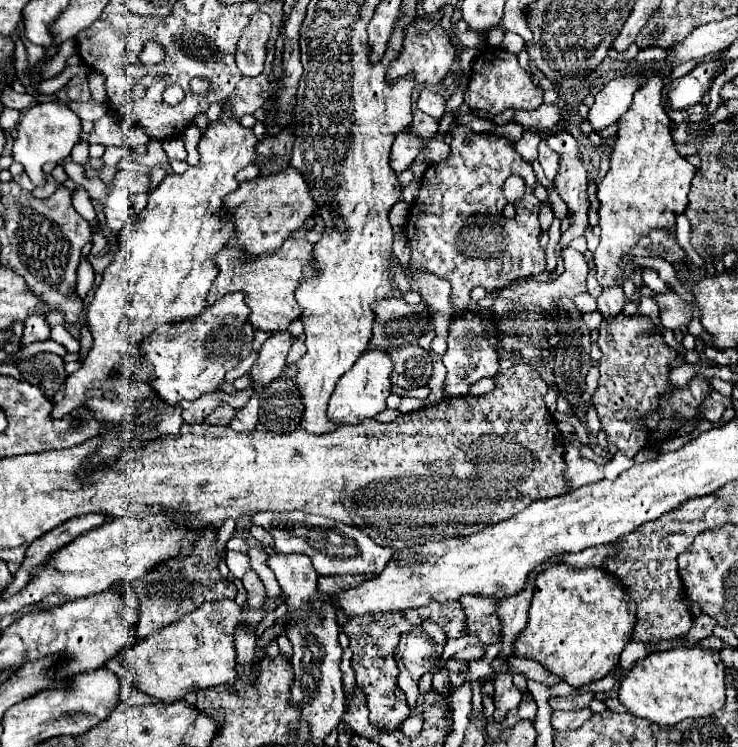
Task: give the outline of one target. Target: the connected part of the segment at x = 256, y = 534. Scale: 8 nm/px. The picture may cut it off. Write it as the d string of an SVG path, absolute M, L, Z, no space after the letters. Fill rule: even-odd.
M251 526L251 536L257 540L257 544L263 548L263 552L267 552L267 548L271 548L273 546L273 538L271 538L271 534L267 532L267 530L263 530L263 528L259 528L259 526Z

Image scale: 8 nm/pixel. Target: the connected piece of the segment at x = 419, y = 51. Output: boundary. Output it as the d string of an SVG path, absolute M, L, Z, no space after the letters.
M409 26L409 30L405 32L405 38L403 38L403 50L401 54L389 64L387 72L385 72L385 82L387 84L393 84L397 82L399 78L405 78L405 76L411 76L415 80L415 84L425 84L425 86L431 86L438 84L447 76L447 70L451 70L453 62L455 62L455 46L451 44L449 36L445 34L445 30L441 26L429 30L427 34L419 34L415 30L417 26Z

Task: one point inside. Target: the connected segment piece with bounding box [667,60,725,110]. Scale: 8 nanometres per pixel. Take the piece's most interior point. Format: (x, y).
(687, 91)

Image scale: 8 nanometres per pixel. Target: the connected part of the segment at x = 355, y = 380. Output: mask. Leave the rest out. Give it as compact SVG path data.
M365 352L361 358L355 362L355 366L341 376L337 382L329 408L327 408L327 418L335 424L361 424L365 418L375 418L379 412L383 412L385 398L391 394L391 370L393 364L389 360L387 352Z

